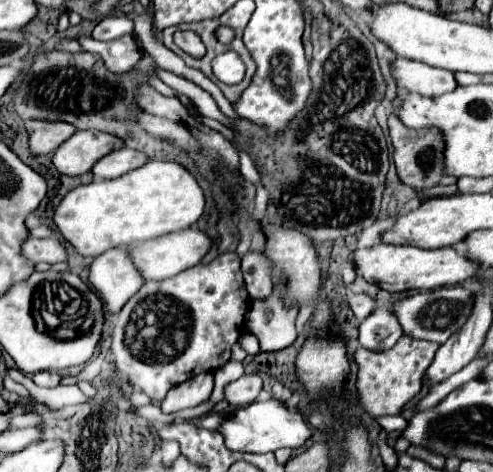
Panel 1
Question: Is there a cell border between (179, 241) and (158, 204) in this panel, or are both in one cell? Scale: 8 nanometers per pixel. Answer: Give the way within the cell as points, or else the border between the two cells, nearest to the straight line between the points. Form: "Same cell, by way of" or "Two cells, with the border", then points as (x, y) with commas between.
Two cells, with the border (128, 247), (138, 243), (145, 243), (147, 240), (152, 240), (171, 232), (178, 232), (197, 226)

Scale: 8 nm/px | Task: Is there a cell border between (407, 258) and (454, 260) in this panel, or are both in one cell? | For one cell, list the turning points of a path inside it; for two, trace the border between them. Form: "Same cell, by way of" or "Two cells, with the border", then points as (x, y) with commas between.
Same cell, by way of (440, 269)

